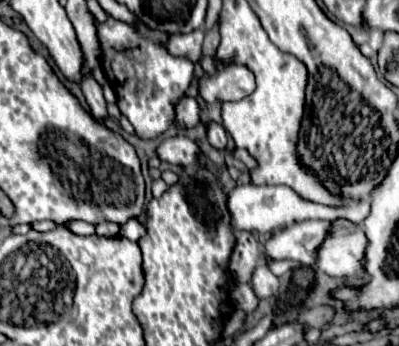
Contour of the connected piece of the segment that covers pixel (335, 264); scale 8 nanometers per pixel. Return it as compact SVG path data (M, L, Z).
M336 220L334 232L326 238L326 244L318 248L318 266L322 272L334 278L366 278L366 246L368 238L362 226L348 220Z

